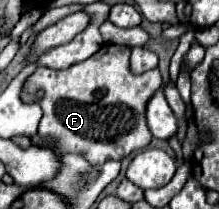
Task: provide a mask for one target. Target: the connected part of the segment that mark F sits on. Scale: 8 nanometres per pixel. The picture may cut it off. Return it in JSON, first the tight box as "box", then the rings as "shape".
{"box":[23,44,159,166],"shape":[[[103,44],[91,58],[65,70],[37,66],[25,80],[23,92],[43,92],[39,98],[43,118],[37,134],[41,138],[51,138],[61,152],[81,154],[87,162],[97,166],[107,160],[121,160],[135,150],[143,150],[151,142],[151,132],[145,122],[145,104],[159,86],[159,70],[139,76],[131,74],[129,47]]]}

